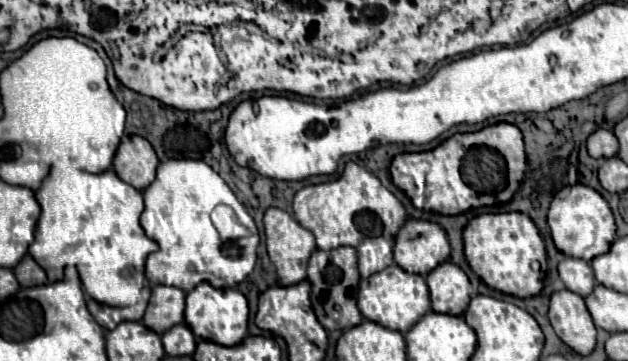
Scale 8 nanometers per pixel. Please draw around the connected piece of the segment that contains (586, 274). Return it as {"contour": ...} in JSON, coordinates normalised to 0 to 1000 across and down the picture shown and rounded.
{"contour":[[[901,709],[901,715],[889,731],[889,753],[892,753],[892,770],[895,770],[898,792],[901,792],[904,803],[914,803],[917,814],[936,820],[936,814],[946,803],[946,792],[949,792],[943,737],[939,737],[933,720]]]}

